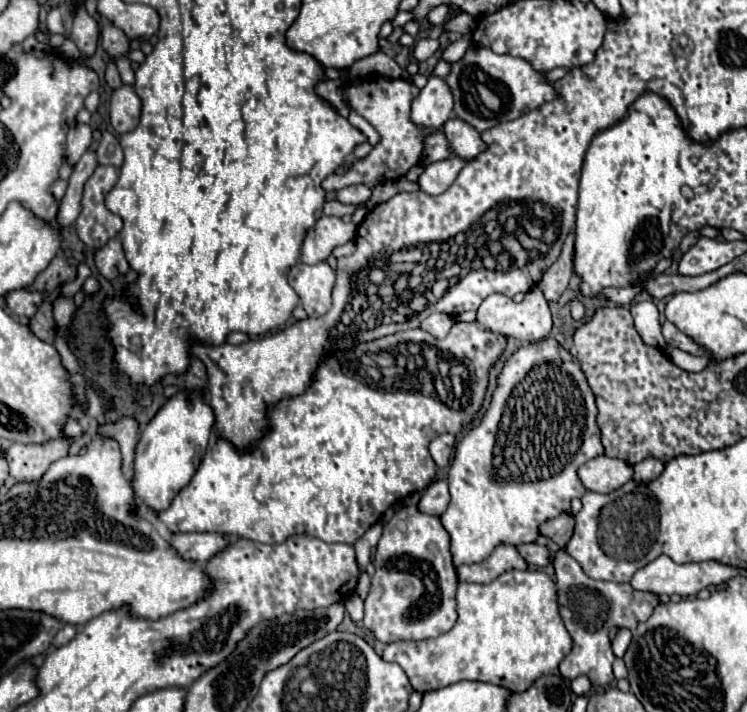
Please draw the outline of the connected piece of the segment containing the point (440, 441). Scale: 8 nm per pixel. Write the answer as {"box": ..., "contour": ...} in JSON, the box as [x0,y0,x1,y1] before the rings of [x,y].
{"box":[430,434,454,468],"contour":[[[440,434],[436,436],[432,442],[430,442],[430,454],[434,458],[434,462],[444,468],[448,466],[450,462],[450,456],[452,456],[452,450],[454,450],[454,436],[452,434]]]}

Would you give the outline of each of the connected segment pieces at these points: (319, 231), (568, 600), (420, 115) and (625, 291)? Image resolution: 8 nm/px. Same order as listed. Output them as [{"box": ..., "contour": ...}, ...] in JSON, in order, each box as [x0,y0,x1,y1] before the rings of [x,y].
[{"box":[302,216,356,264],"contour":[[[322,216],[316,226],[306,234],[302,244],[302,262],[304,264],[318,264],[324,262],[336,246],[346,244],[356,236],[356,226],[344,224],[336,216]]]},{"box":[552,550,660,688],"contour":[[[558,550],[554,554],[552,564],[556,570],[556,592],[558,592],[560,616],[574,642],[570,654],[560,662],[560,674],[564,676],[564,680],[574,680],[576,676],[588,676],[594,688],[604,688],[614,682],[612,662],[616,660],[614,652],[610,650],[608,632],[612,628],[634,630],[640,620],[644,622],[650,618],[654,606],[660,600],[652,592],[634,590],[630,584],[588,578],[580,568],[580,564],[564,550]]]},{"box":[410,78,452,128],"contour":[[[428,78],[428,84],[412,100],[410,120],[422,128],[442,128],[452,114],[452,94],[442,78]]]},{"box":[604,284,644,306],"contour":[[[638,284],[638,286],[628,286],[628,288],[608,288],[608,290],[604,290],[604,294],[608,296],[608,300],[612,300],[620,306],[628,306],[628,304],[632,304],[634,296],[640,294],[642,290],[644,290],[644,286]]]}]

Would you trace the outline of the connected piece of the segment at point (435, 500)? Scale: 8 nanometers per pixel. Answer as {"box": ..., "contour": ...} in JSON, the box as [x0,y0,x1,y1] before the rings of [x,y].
{"box":[418,480,450,516],"contour":[[[438,480],[438,482],[432,482],[432,484],[424,490],[424,494],[422,494],[420,502],[418,502],[418,508],[420,508],[420,512],[424,512],[424,514],[440,516],[440,514],[446,510],[448,502],[450,502],[448,484],[446,484],[444,480]]]}

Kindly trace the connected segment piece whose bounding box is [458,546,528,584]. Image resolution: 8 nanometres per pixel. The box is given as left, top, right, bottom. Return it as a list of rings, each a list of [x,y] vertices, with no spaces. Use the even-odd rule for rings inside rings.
[[[498,546],[484,562],[480,564],[462,564],[458,568],[460,582],[474,582],[474,584],[490,584],[506,570],[526,570],[528,564],[518,554],[516,546]]]

